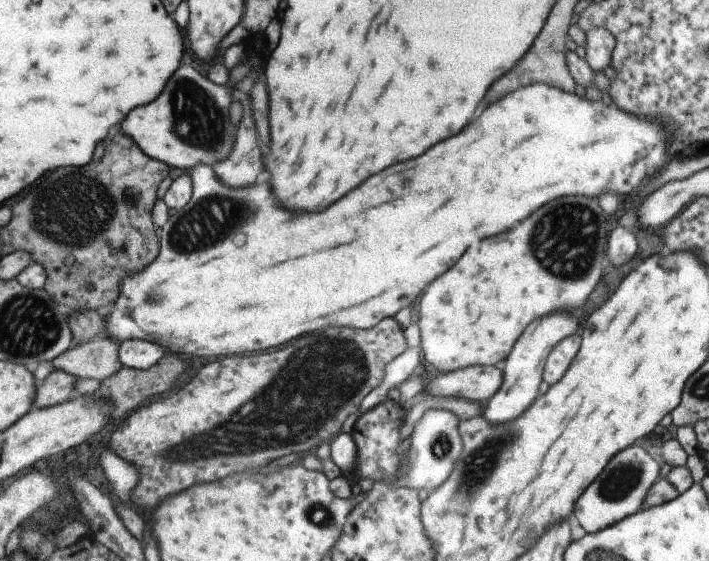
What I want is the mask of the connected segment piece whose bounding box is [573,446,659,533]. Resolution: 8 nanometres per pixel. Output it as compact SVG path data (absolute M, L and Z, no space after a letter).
M641 446L624 448L607 462L607 466L599 472L599 478L595 478L595 482L591 482L591 486L587 486L587 490L583 490L583 494L575 500L573 516L586 533L603 530L641 509L649 486L659 476L659 464L647 453Z

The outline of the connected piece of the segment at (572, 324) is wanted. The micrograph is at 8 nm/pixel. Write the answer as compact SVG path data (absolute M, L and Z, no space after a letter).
M555 312L547 314L543 318L535 318L522 330L509 354L503 359L501 386L484 404L485 410L483 410L482 416L489 424L501 425L503 422L509 422L531 406L531 402L538 396L537 390L539 390L539 382L542 380L542 370L547 354L557 342L577 332L580 328L577 324L578 316L577 312L575 314Z

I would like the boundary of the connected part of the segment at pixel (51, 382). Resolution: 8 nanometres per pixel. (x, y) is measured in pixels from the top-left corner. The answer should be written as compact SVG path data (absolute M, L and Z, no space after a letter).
M54 370L36 384L33 407L43 409L68 400L76 393L77 380L79 378L73 374Z

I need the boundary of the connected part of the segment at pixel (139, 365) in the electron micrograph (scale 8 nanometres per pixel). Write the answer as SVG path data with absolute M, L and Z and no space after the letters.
M139 338L123 340L119 343L117 350L121 365L133 370L150 368L162 357L164 352L159 344L139 340Z

